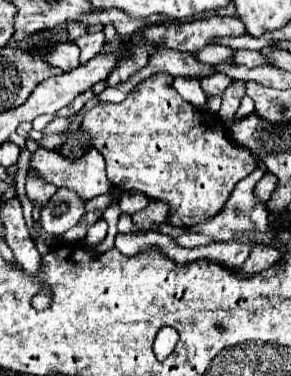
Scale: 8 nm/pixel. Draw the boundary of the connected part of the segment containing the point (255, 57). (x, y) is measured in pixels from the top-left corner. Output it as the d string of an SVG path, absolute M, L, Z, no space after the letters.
M236 50L232 56L234 64L242 64L242 66L262 66L268 64L266 56L260 52L252 52L252 50Z

